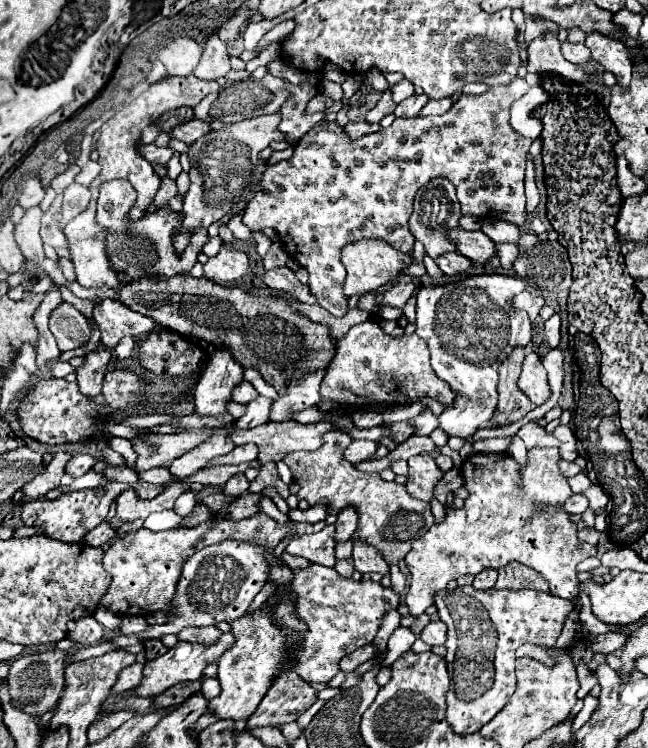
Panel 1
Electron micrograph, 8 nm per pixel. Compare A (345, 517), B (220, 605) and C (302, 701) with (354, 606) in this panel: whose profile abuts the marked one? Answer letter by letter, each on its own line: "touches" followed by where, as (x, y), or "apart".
A: apart
B: touches (238, 617)
C: touches (272, 684)

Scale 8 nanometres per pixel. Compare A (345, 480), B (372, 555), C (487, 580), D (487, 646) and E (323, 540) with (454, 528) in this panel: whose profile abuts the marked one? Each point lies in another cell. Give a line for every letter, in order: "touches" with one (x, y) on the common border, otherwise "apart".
A: touches (417, 539)
B: apart
C: touches (486, 570)
D: touches (562, 598)
E: apart

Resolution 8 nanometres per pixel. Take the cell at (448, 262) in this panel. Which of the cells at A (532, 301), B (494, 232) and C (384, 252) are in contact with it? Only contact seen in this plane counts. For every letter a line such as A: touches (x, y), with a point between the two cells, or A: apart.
A: apart
B: apart
C: apart

